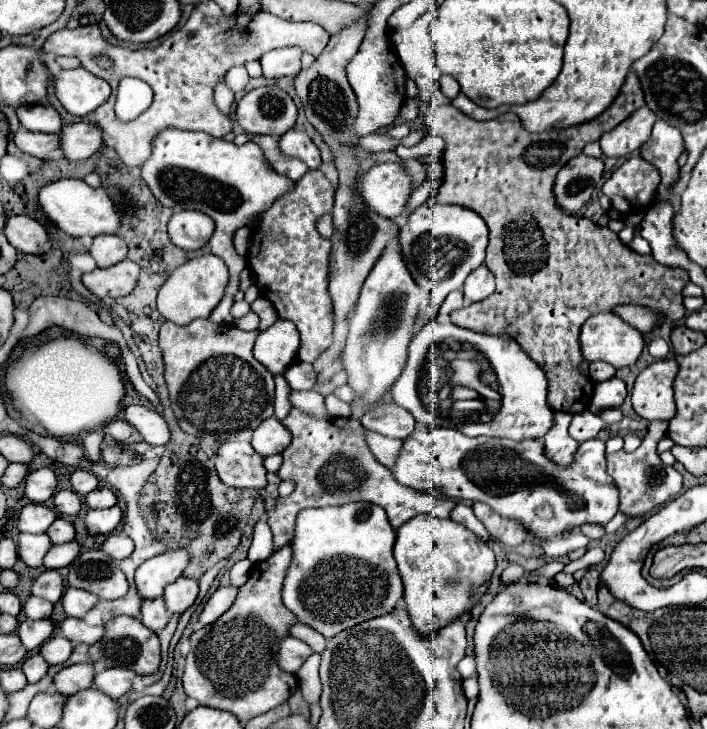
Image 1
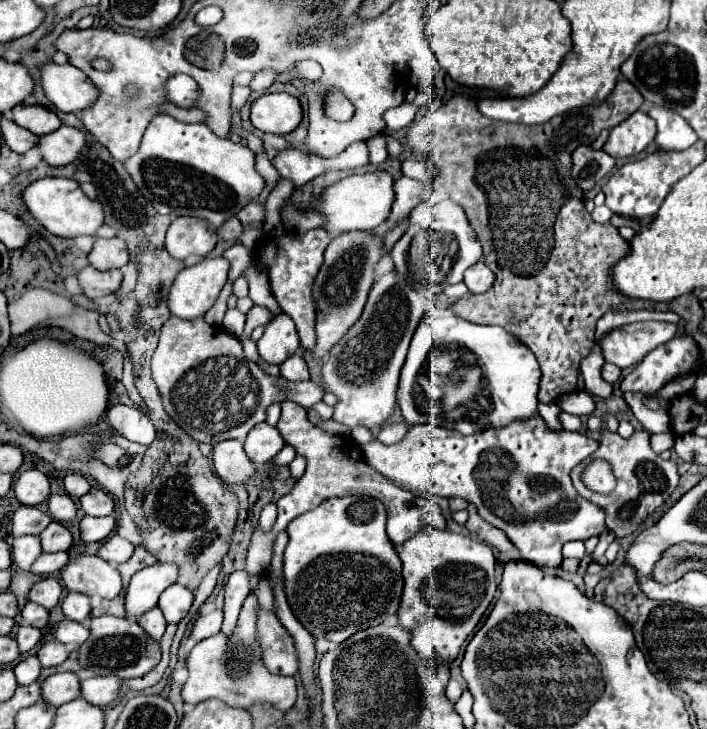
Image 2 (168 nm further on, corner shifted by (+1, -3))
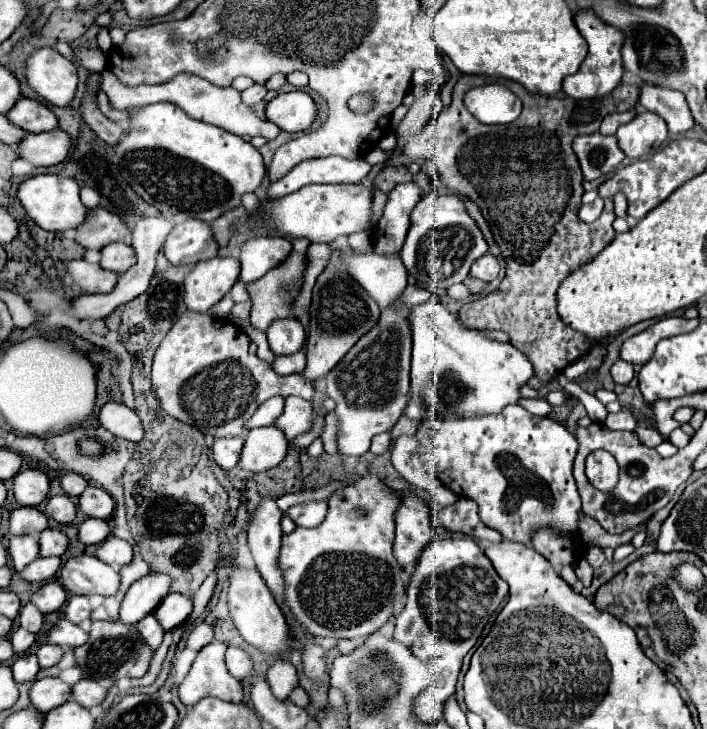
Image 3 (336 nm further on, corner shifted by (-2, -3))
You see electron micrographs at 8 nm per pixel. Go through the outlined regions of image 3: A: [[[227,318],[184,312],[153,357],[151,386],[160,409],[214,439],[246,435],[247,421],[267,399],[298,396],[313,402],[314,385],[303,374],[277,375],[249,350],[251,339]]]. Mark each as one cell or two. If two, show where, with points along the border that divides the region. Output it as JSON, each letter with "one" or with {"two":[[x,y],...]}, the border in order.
{"A":"one"}

